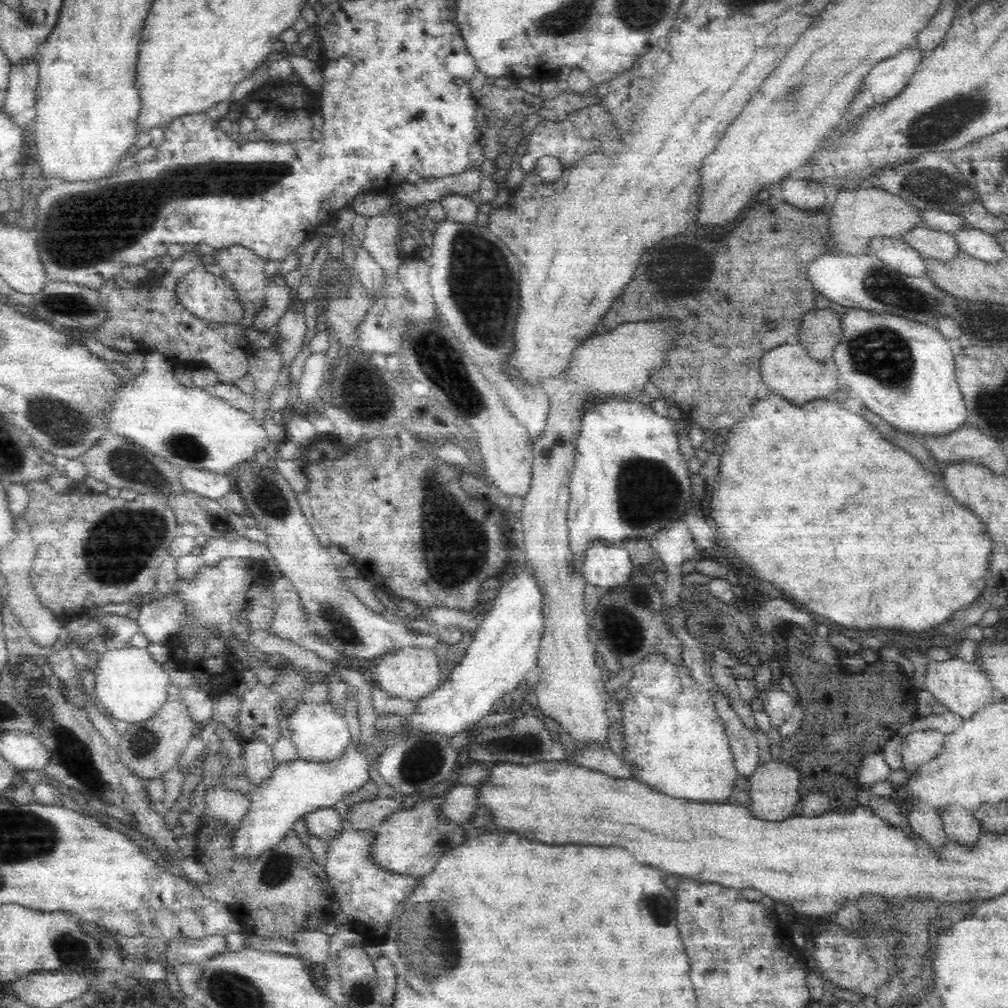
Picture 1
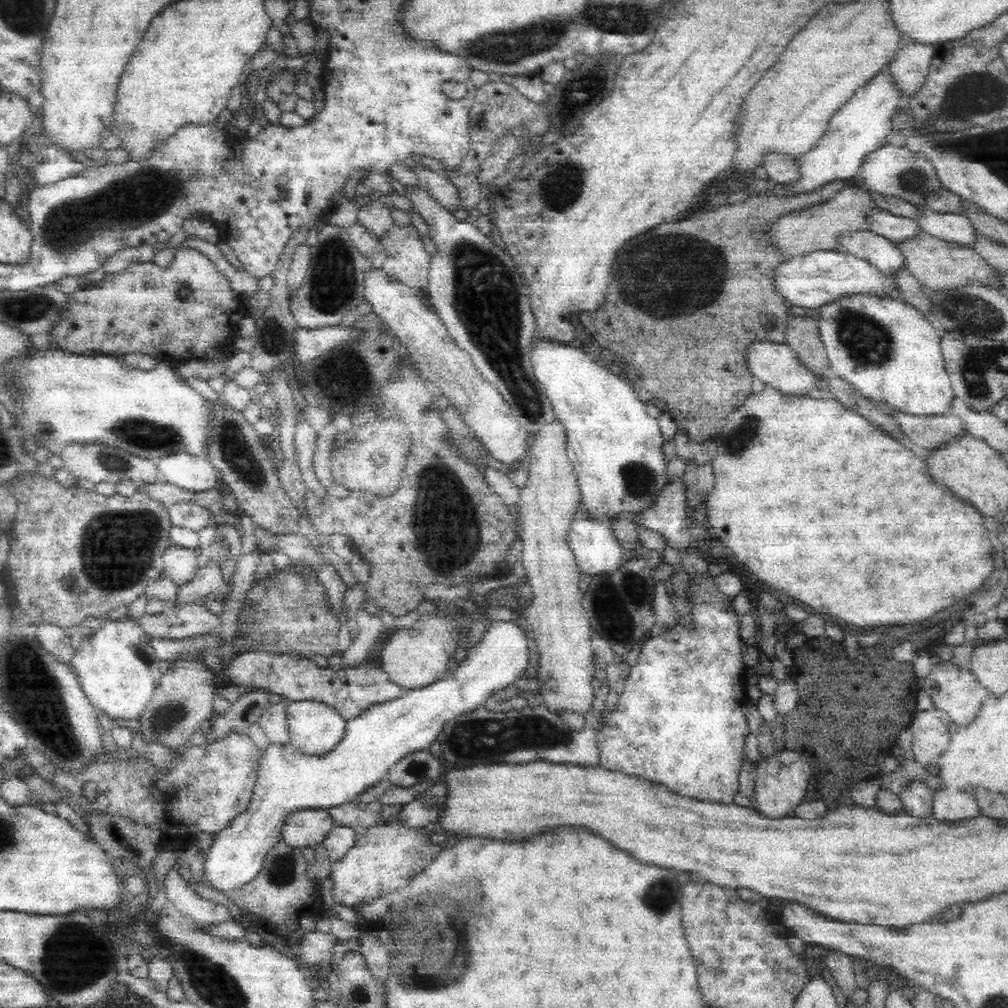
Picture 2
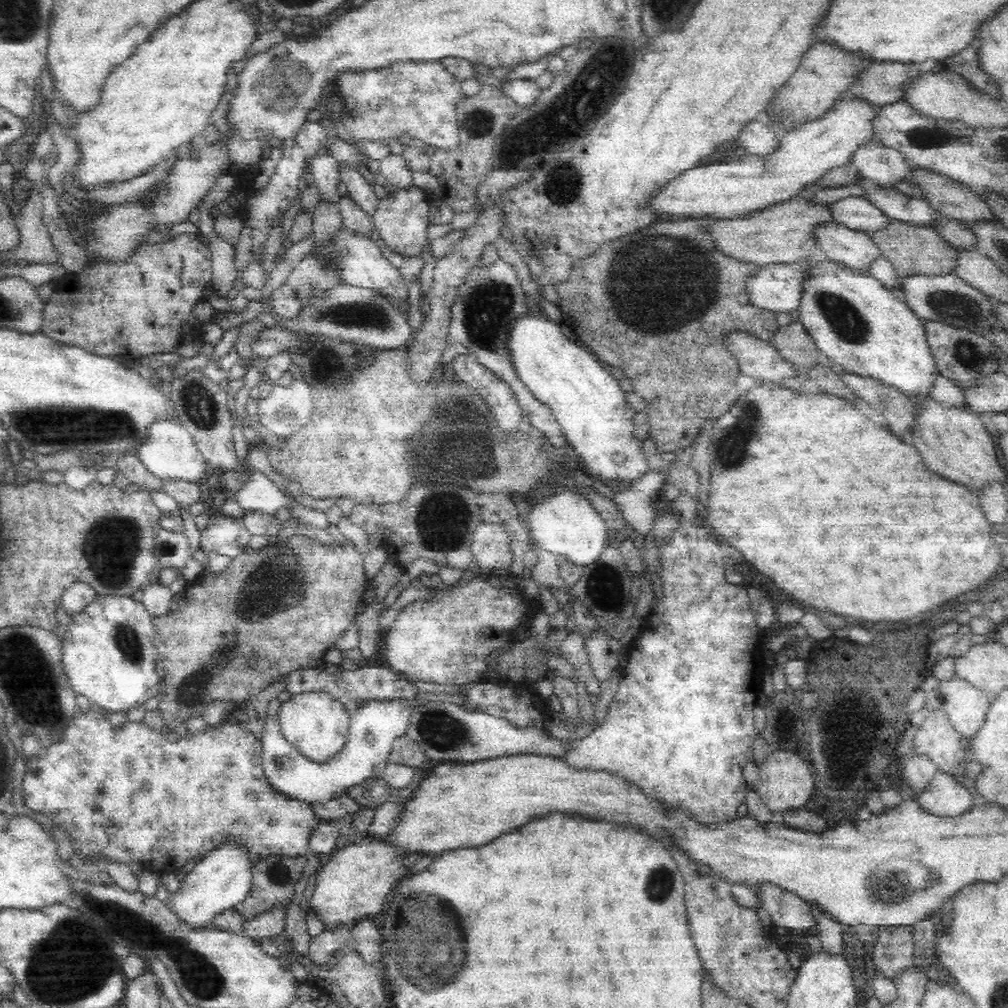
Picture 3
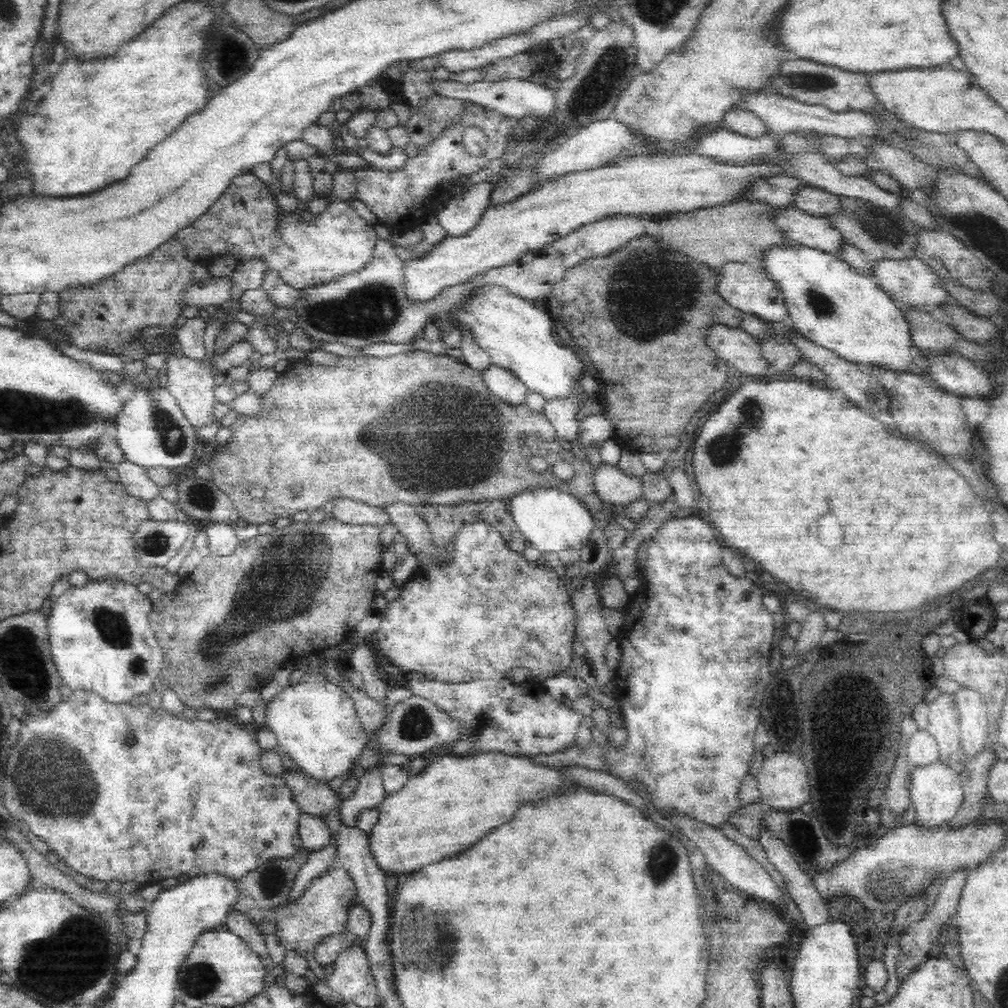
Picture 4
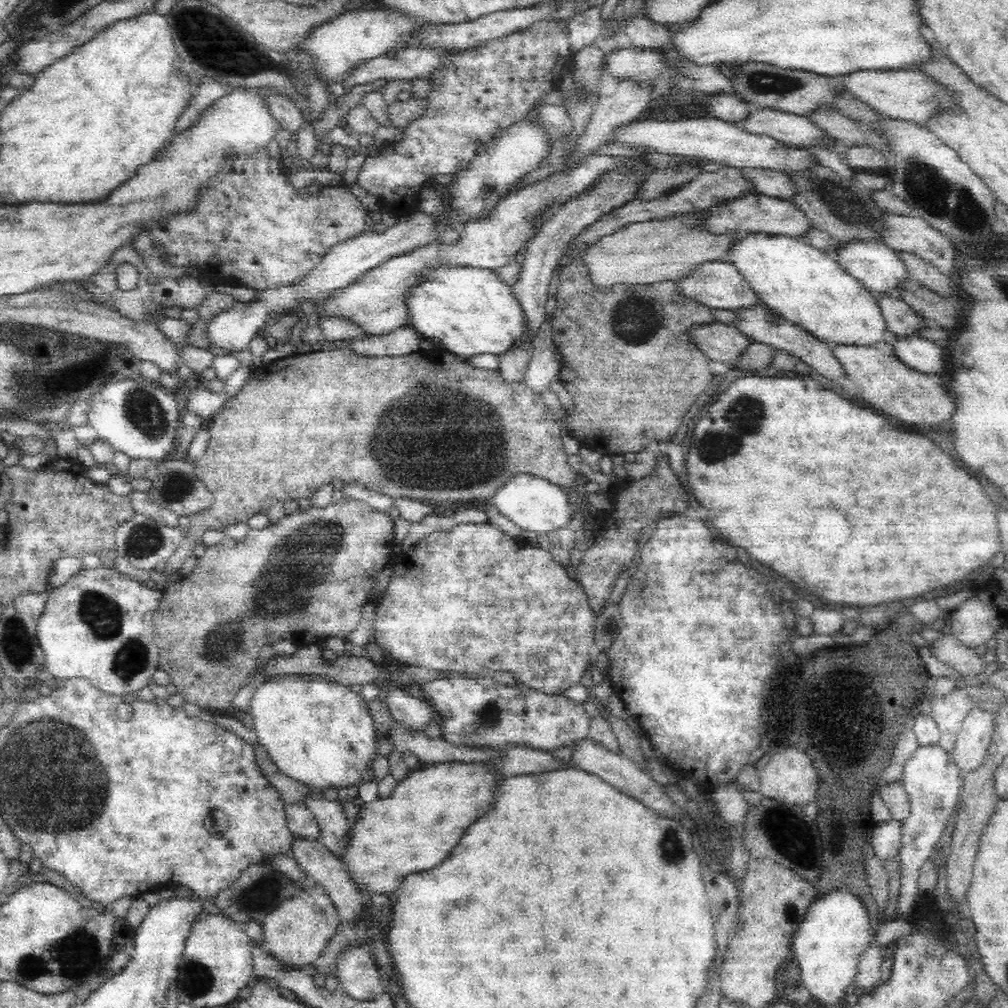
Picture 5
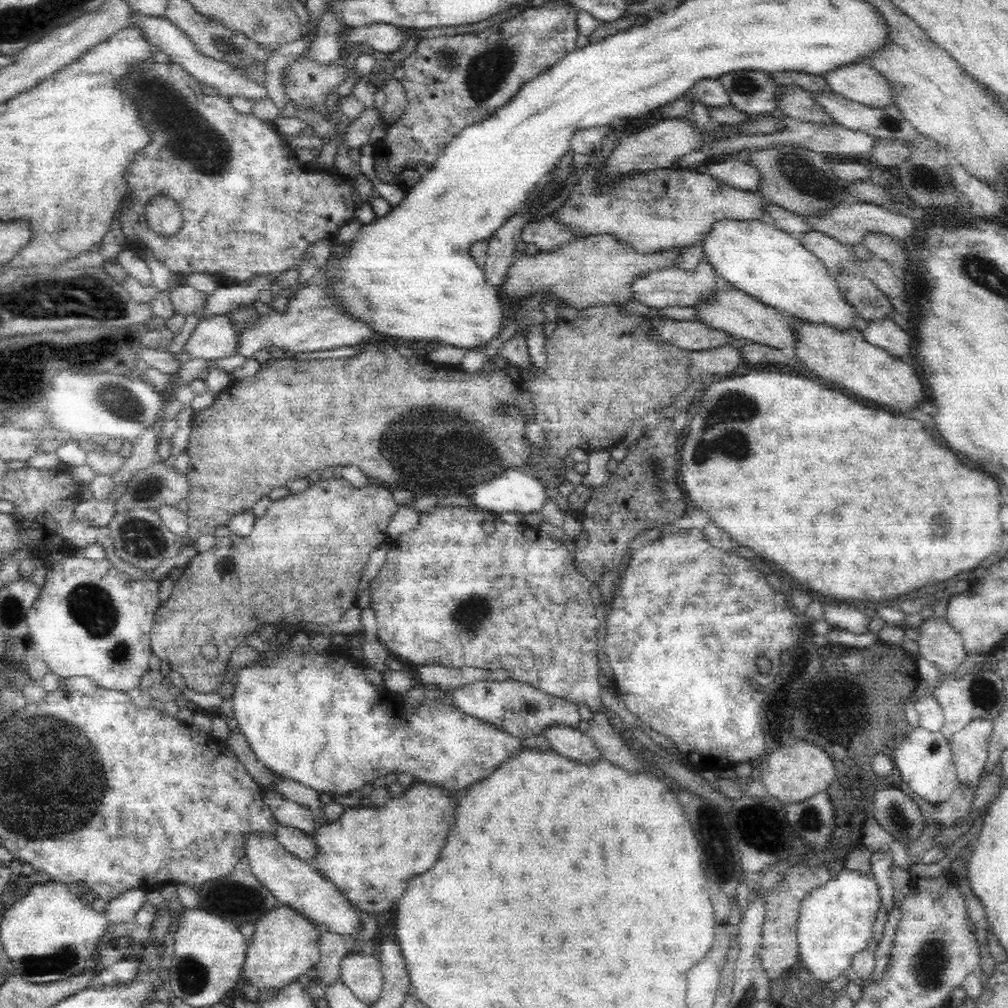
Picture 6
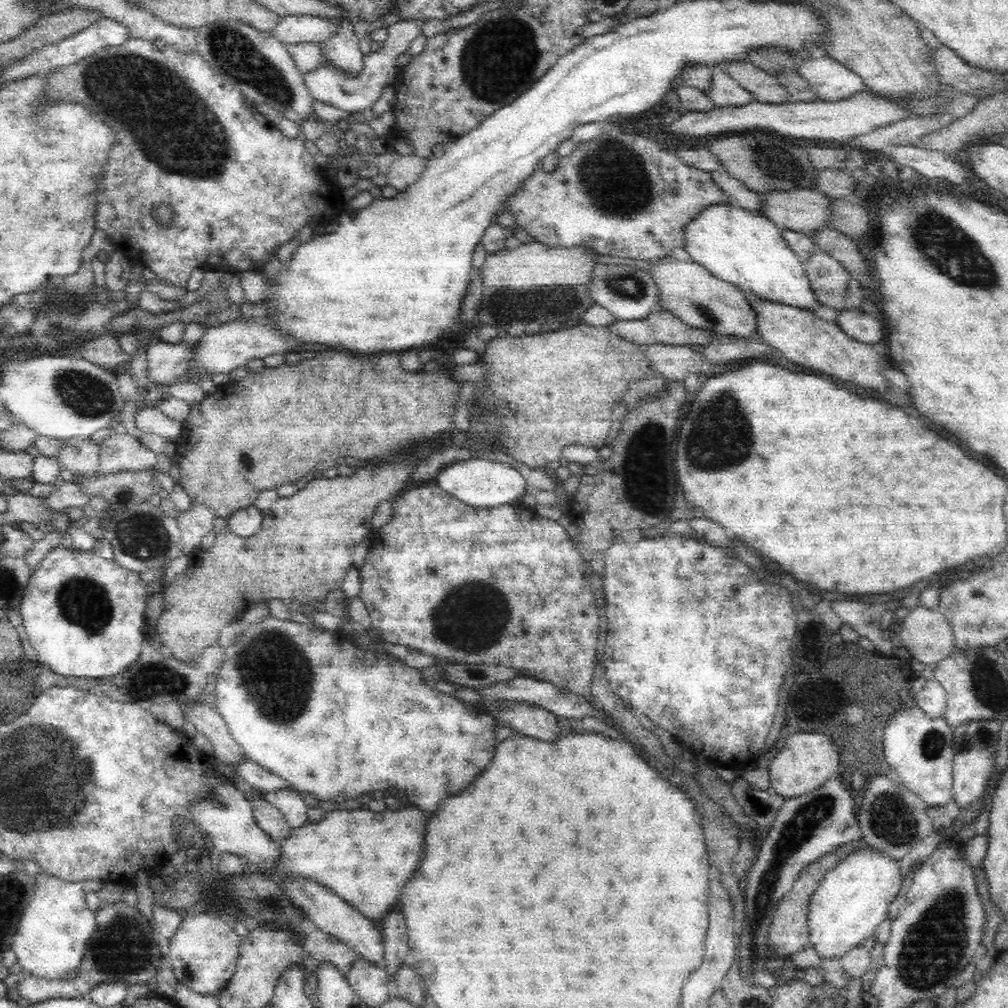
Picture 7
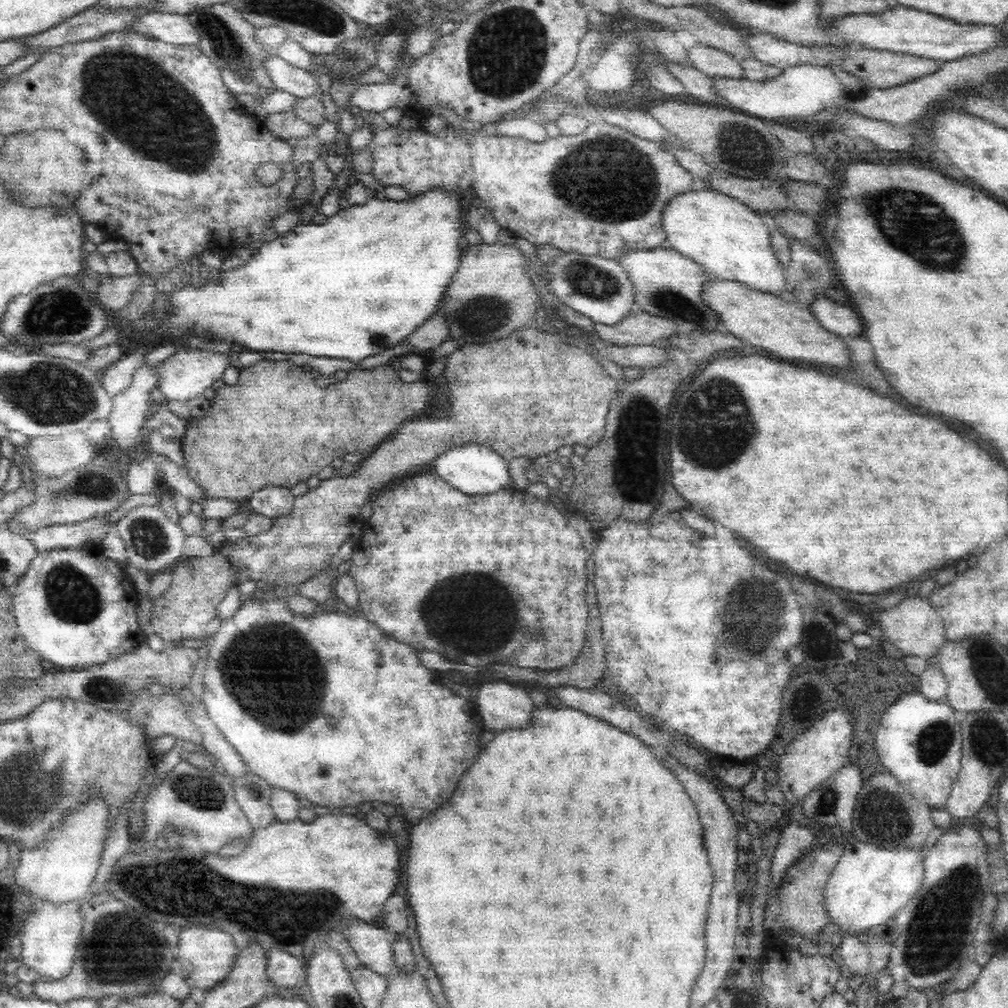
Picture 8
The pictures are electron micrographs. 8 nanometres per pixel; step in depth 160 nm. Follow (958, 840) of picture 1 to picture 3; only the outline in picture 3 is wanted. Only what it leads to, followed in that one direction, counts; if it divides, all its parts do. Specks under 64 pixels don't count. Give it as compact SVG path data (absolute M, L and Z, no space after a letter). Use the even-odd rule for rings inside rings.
M940 769L935 772L929 787L916 798L926 811L933 815L955 817L963 815L974 808L974 794L960 783L960 779Z

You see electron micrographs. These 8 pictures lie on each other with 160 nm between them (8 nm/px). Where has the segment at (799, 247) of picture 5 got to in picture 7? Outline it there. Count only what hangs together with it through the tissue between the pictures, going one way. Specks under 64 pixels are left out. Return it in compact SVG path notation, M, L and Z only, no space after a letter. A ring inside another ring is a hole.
M736 204L707 208L689 224L686 249L714 276L735 284L741 291L812 313L822 310L823 302L813 289L806 261L788 244L782 228L768 217L752 214Z

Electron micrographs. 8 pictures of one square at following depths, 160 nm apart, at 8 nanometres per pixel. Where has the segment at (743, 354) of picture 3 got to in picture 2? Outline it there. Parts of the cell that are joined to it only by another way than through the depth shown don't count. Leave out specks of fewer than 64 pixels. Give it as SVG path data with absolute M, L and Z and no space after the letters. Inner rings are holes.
M762 341L752 344L748 349L748 364L753 376L786 397L810 396L812 390L818 388L820 379L824 380L821 372L816 372L804 364L797 357L796 351L786 342Z

